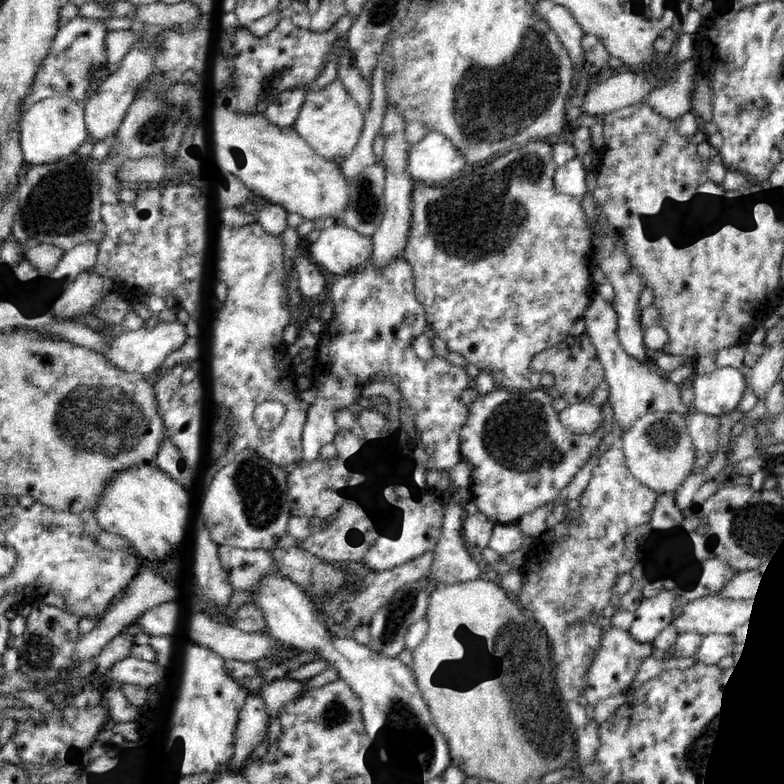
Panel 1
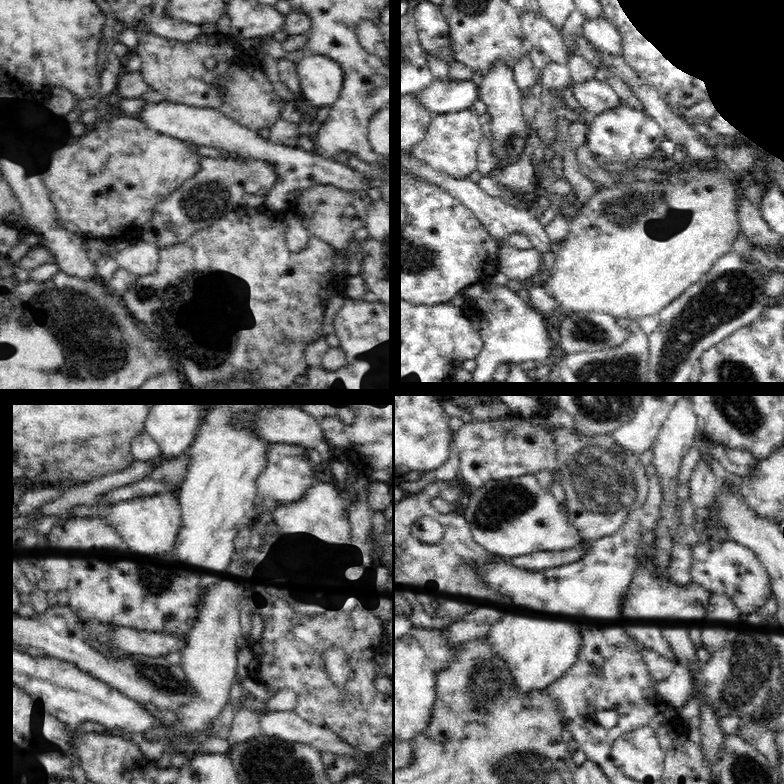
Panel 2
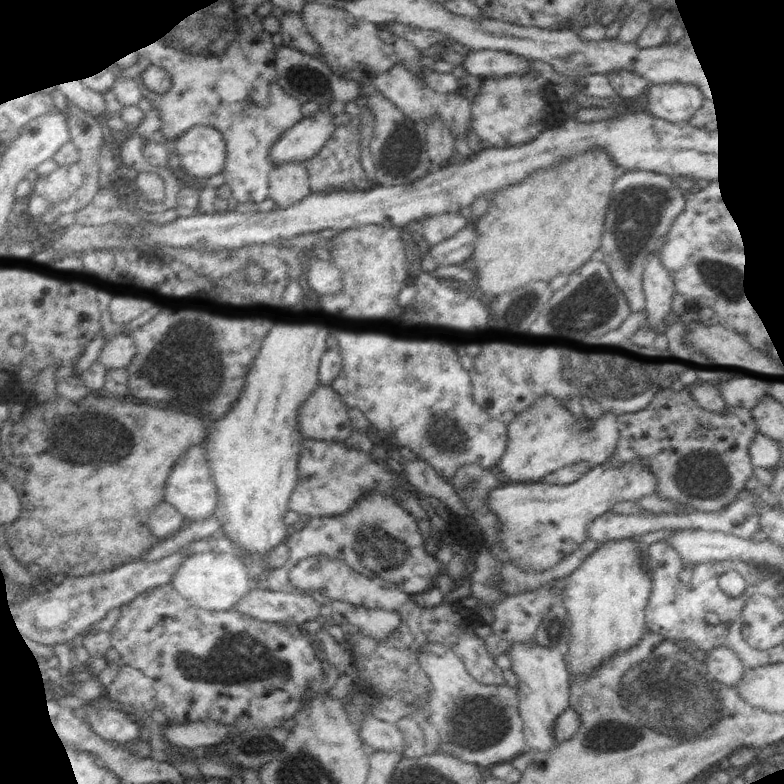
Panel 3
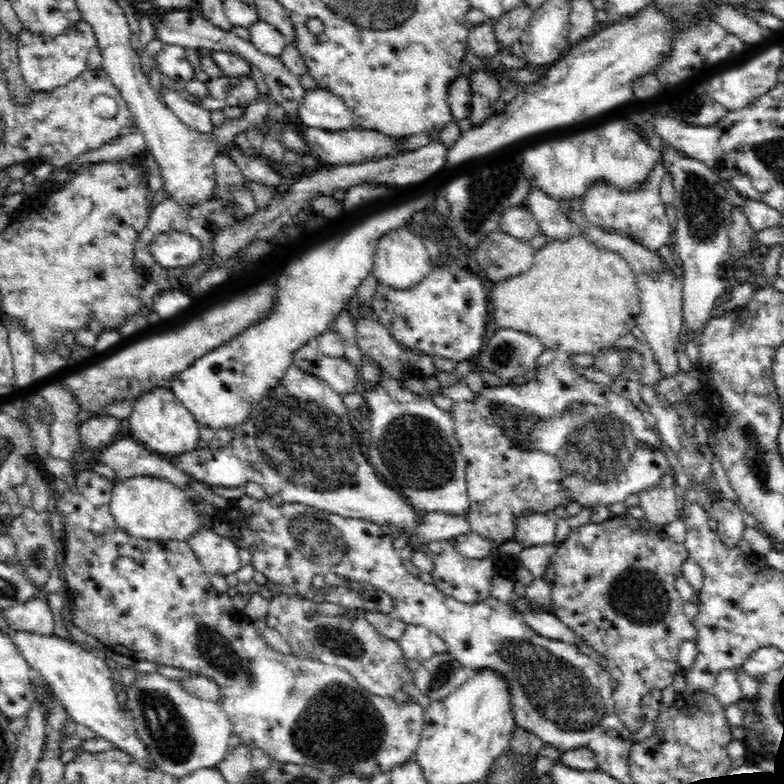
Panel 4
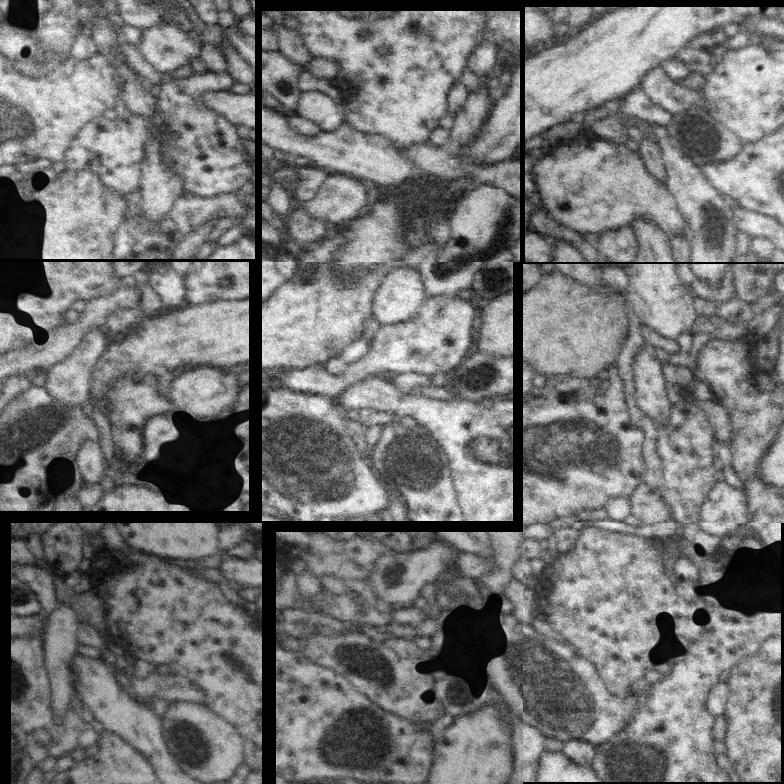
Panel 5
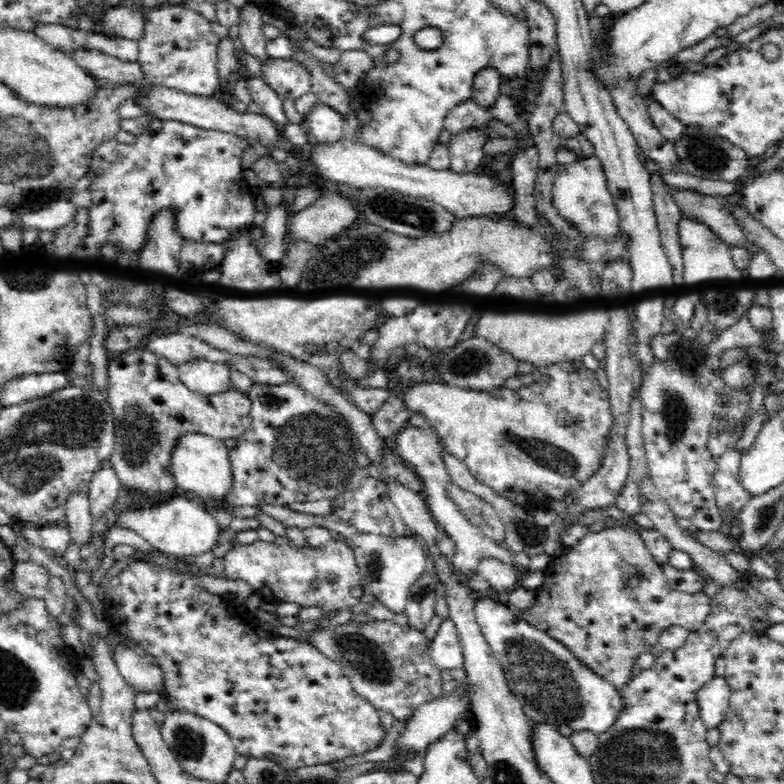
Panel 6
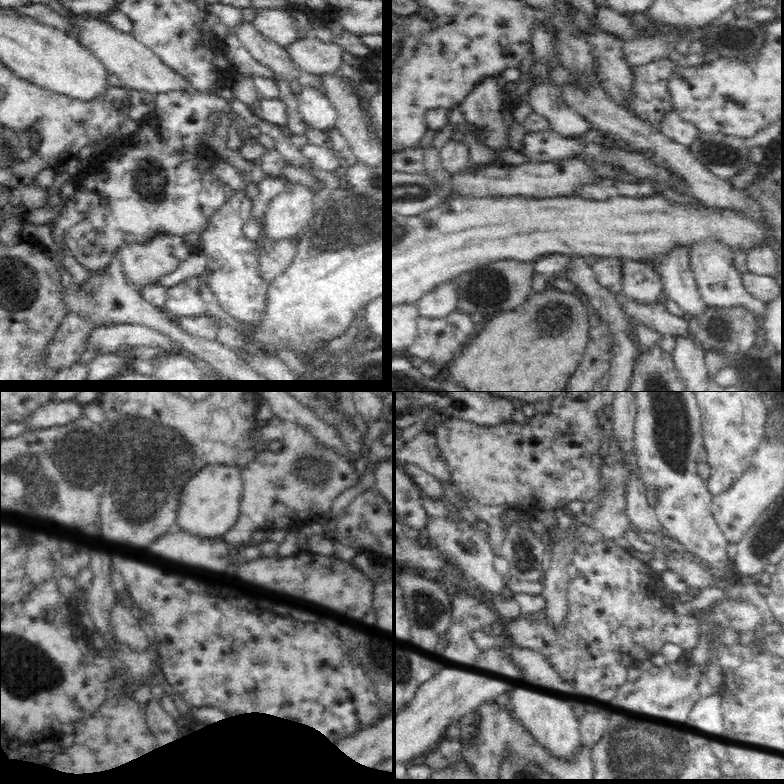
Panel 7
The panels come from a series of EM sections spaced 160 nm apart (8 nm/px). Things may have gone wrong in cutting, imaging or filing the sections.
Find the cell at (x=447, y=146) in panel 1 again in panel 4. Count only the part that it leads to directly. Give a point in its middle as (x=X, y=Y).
(x=160, y=423)

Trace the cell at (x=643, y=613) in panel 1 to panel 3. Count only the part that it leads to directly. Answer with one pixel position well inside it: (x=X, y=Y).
(x=486, y=64)

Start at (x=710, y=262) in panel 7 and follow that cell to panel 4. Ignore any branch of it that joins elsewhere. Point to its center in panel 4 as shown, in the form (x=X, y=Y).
(x=564, y=152)

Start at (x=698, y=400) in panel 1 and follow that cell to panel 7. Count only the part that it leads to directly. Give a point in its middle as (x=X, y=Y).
(x=317, y=109)

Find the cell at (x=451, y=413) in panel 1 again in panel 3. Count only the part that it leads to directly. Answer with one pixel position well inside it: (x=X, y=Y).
(x=404, y=368)

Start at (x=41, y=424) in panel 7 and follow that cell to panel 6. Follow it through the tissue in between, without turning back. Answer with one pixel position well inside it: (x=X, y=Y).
(x=20, y=391)

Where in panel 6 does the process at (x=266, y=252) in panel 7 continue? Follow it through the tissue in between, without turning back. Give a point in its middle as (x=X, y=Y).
(x=297, y=257)

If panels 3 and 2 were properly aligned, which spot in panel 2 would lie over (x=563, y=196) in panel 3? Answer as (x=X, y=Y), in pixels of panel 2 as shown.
(x=642, y=258)

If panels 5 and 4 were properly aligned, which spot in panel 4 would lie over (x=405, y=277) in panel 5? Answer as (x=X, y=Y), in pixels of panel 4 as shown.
(x=404, y=255)

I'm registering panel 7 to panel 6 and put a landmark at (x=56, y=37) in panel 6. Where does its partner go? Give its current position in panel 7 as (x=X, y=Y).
(x=44, y=12)

